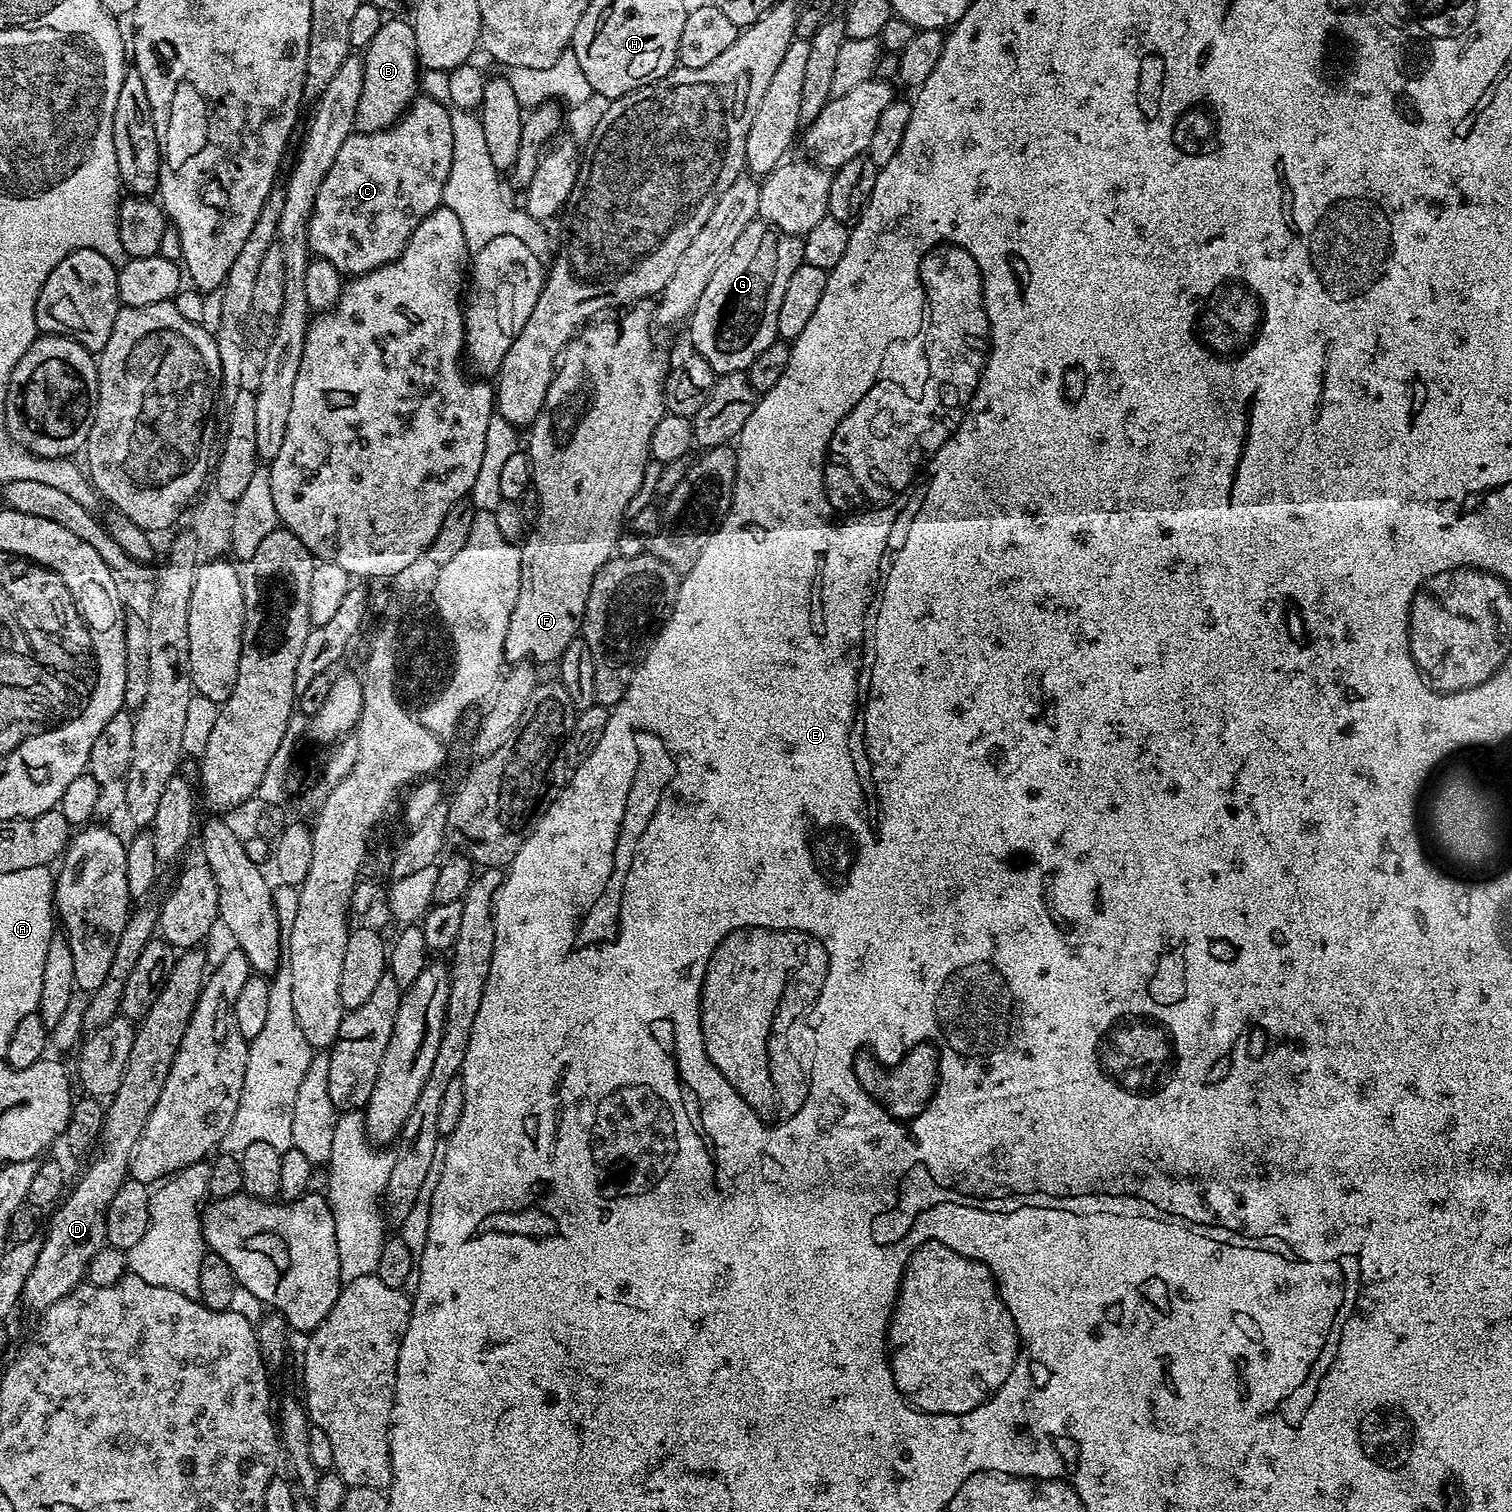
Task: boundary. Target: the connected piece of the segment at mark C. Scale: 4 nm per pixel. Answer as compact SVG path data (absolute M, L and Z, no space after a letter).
M424 94L414 99L407 112L389 128L380 129L374 133L353 131L352 135L346 138L346 142L342 142L342 150L338 150L338 158L334 158L334 166L330 166L330 174L326 174L326 178L322 178L322 186L318 186L318 198L314 198L314 210L308 223L308 246L311 255L330 262L348 278L361 276L370 270L378 270L398 259L406 246L406 242L414 234L416 227L435 208L441 207L444 199L446 178L450 178L450 162L454 162L454 126L450 126L451 117L452 112L441 101L433 100L431 96Z

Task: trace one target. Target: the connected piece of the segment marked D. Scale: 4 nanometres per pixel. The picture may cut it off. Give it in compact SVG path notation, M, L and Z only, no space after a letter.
M184 950L177 955L174 970L170 970L170 978L166 982L166 986L162 986L162 994L158 994L154 1006L150 1006L144 1019L139 1021L134 1046L130 1049L130 1062L126 1062L126 1074L122 1074L122 1086L118 1086L118 1090L115 1096L111 1097L104 1114L104 1125L98 1141L100 1156L93 1155L91 1157L93 1160L89 1162L88 1169L77 1178L73 1188L71 1185L67 1189L66 1195L59 1201L55 1211L51 1213L53 1216L49 1220L47 1217L41 1250L37 1262L34 1263L33 1272L26 1279L22 1297L23 1303L28 1303L36 1311L36 1314L43 1313L45 1309L54 1306L54 1302L58 1302L63 1296L70 1294L75 1288L79 1288L81 1284L85 1283L89 1264L98 1254L98 1250L102 1250L106 1246L108 1207L110 1202L114 1202L114 1194L118 1194L124 1181L129 1179L130 1154L134 1150L138 1138L144 1132L146 1122L162 1094L162 1086L166 1086L166 1074L170 1074L174 1054L178 1054L178 1046L182 1046L182 1034L186 1034L186 1026L194 1014L194 1006L198 1002L200 991L204 989L206 969L209 964L207 954L200 951L204 950Z

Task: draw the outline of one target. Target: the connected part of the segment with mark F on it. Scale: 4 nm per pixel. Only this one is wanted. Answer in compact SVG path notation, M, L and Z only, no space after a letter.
M632 306L623 313L620 320L620 328L608 318L600 318L580 329L573 336L566 347L553 371L552 381L546 390L544 405L540 413L533 418L528 432L528 445L526 451L532 463L532 488L540 499L540 513L536 519L532 532L525 538L520 548L520 589L518 590L518 602L514 602L514 614L510 614L510 626L506 629L506 646L504 647L504 659L509 665L535 662L537 665L559 661L560 656L570 646L573 639L578 636L584 623L584 611L586 602L590 598L590 586L602 570L607 560L613 559L616 552L616 543L620 537L620 529L625 523L627 507L631 499L639 492L642 486L643 471L650 459L650 437L654 434L654 426L665 416L664 410L664 378L668 374L668 366L665 357L652 352L652 340L648 337L648 331L654 328L654 320L644 306Z

